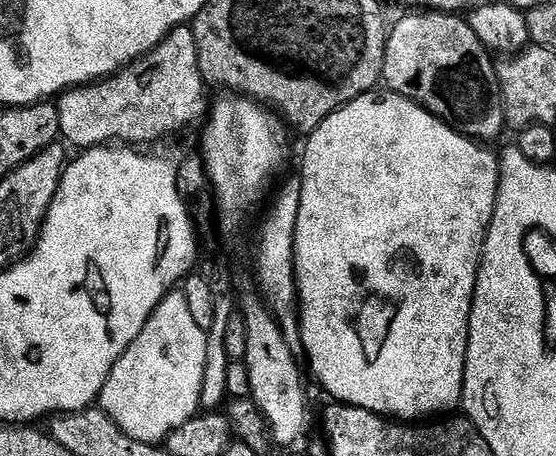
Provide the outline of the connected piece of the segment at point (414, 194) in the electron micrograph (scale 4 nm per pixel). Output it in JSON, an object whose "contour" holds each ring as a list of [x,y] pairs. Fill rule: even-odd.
{"contour":[[[374,89],[366,95],[355,97],[355,101],[343,105],[343,109],[324,119],[308,136],[306,143],[309,144],[305,147],[299,172],[301,200],[299,221],[295,225],[293,268],[297,278],[297,301],[301,316],[301,346],[303,355],[309,358],[309,367],[314,377],[321,382],[330,400],[373,411],[390,421],[425,421],[430,417],[456,412],[453,410],[462,406],[473,291],[477,287],[485,235],[493,220],[497,182],[501,179],[498,156],[492,155],[490,148],[478,140],[469,139],[454,127],[446,125],[442,119],[436,119],[427,113],[427,109],[415,105],[415,101],[388,89]]]}

